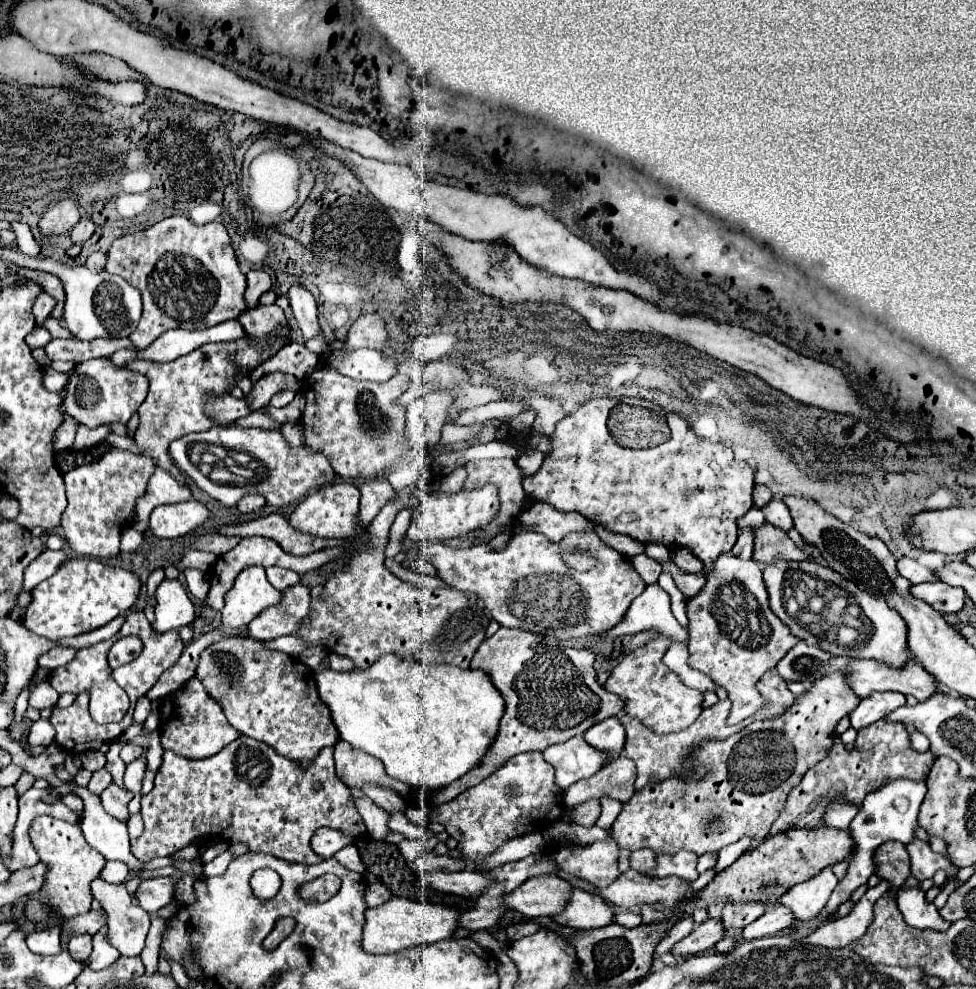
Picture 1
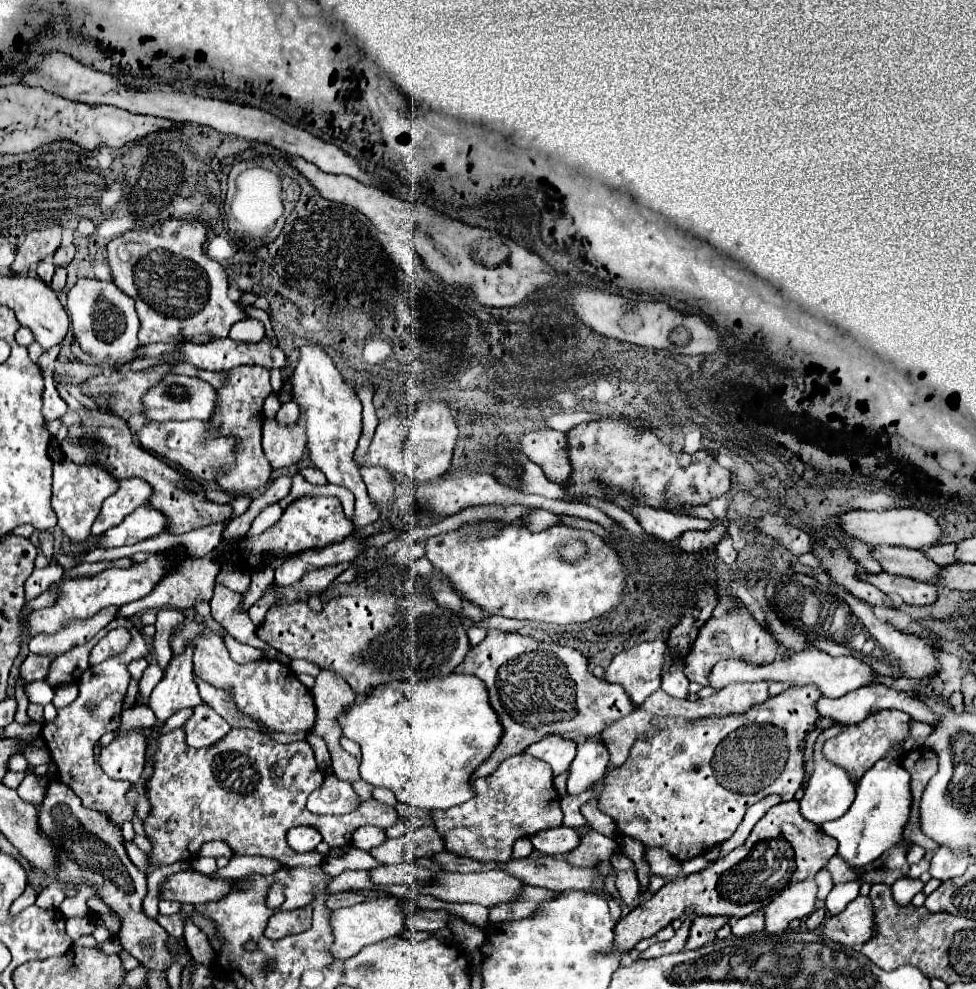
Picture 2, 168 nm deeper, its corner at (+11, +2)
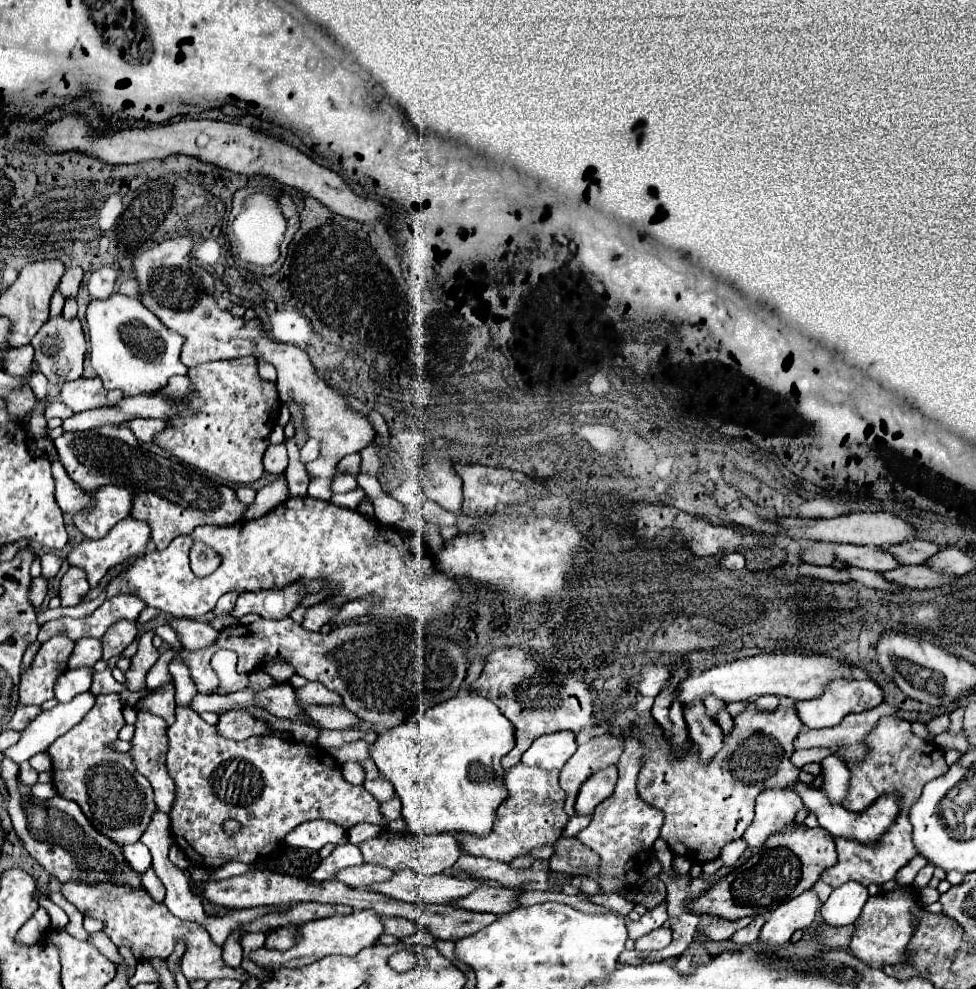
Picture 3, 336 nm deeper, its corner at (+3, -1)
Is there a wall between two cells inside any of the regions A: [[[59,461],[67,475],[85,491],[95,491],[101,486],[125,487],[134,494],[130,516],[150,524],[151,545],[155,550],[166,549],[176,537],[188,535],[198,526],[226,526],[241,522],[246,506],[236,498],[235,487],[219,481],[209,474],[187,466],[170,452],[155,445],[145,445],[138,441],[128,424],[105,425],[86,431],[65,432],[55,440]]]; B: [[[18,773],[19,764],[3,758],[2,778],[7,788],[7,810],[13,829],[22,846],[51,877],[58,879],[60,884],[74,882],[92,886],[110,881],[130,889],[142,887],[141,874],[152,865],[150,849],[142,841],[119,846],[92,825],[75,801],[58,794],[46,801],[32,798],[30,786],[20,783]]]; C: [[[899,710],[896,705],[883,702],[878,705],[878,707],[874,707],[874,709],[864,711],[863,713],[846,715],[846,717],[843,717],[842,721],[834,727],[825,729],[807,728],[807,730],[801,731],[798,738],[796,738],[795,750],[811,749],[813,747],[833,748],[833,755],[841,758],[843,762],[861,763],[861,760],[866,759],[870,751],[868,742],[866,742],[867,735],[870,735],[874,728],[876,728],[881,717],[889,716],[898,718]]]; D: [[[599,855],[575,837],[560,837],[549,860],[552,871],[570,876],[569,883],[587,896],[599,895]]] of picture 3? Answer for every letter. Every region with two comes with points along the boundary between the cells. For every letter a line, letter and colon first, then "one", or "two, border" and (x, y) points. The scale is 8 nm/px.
A: one
B: two, border (123, 846), (123, 857), (126, 862), (140, 874)
C: one
D: two, border (570, 879), (576, 875), (587, 875), (597, 880)

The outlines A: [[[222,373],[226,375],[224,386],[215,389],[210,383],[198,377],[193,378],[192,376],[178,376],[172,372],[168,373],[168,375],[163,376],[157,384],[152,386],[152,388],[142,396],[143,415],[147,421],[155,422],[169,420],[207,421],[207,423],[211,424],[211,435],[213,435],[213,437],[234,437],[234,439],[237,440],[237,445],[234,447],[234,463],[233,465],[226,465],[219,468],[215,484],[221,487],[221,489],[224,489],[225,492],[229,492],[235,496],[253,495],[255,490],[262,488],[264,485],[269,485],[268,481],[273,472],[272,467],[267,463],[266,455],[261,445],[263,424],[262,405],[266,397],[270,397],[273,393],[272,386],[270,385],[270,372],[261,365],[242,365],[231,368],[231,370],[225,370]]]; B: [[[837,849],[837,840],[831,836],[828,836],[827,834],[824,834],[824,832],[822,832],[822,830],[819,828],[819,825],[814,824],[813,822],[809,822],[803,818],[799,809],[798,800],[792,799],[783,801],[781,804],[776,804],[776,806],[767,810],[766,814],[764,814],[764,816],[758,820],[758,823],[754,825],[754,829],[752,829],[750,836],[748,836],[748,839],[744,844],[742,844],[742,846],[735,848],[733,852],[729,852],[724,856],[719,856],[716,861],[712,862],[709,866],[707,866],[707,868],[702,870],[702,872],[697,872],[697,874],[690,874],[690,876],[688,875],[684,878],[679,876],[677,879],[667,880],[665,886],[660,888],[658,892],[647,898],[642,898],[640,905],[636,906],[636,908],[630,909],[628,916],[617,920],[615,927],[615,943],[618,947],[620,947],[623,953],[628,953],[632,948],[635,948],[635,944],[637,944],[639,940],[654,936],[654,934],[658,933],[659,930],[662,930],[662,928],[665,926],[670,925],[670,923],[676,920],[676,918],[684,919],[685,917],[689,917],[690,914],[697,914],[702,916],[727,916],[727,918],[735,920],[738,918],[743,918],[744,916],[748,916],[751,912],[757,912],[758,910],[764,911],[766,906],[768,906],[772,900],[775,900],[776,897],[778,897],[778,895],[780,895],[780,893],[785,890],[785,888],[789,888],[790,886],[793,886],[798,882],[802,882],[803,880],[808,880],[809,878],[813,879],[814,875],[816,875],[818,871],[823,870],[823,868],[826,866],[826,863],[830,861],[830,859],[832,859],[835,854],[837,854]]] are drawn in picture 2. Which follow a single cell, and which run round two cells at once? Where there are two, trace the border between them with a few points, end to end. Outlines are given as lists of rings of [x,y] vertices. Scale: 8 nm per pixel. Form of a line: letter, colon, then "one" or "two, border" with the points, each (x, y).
A: two, border (215, 389), (213, 410), (207, 420)
B: one

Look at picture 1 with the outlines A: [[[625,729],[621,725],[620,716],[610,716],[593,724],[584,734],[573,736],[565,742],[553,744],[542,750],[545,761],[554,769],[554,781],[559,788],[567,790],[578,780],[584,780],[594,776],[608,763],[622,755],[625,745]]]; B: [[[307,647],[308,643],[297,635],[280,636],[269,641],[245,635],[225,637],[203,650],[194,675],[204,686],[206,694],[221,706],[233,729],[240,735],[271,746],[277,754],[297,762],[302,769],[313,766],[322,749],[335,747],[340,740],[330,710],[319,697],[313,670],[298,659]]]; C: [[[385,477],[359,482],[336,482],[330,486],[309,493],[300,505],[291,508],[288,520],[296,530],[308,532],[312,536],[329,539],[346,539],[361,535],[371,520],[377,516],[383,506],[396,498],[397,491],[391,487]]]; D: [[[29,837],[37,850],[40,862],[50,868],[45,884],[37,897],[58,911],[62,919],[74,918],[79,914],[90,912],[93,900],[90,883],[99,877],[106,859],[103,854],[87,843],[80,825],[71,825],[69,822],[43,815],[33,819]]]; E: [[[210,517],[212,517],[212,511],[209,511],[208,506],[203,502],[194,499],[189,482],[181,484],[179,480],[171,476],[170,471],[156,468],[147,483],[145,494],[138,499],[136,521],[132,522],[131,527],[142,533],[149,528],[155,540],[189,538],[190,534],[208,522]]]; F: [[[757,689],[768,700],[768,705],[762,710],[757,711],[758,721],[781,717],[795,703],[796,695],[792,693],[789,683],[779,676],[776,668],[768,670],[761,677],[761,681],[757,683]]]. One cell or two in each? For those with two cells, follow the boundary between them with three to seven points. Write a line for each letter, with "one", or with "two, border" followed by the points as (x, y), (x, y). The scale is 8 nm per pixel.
A: two, border (582, 734), (582, 737), (588, 743), (602, 749), (611, 759)
B: two, border (265, 641), (264, 643), (268, 647), (297, 657)
C: two, border (359, 484), (359, 504), (357, 507), (356, 523), (361, 530)
D: one
E: two, border (193, 499), (157, 505), (149, 514), (148, 527)
F: one

